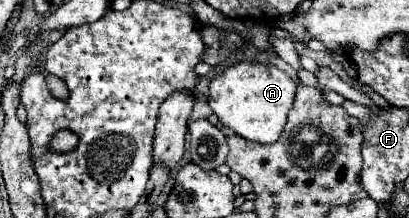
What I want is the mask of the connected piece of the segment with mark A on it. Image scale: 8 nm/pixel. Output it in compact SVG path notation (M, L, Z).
M235 63L213 77L209 85L209 107L219 117L219 121L233 129L239 137L271 145L279 141L279 135L283 133L287 115L293 107L295 91L297 85L293 79L277 67L259 63Z

